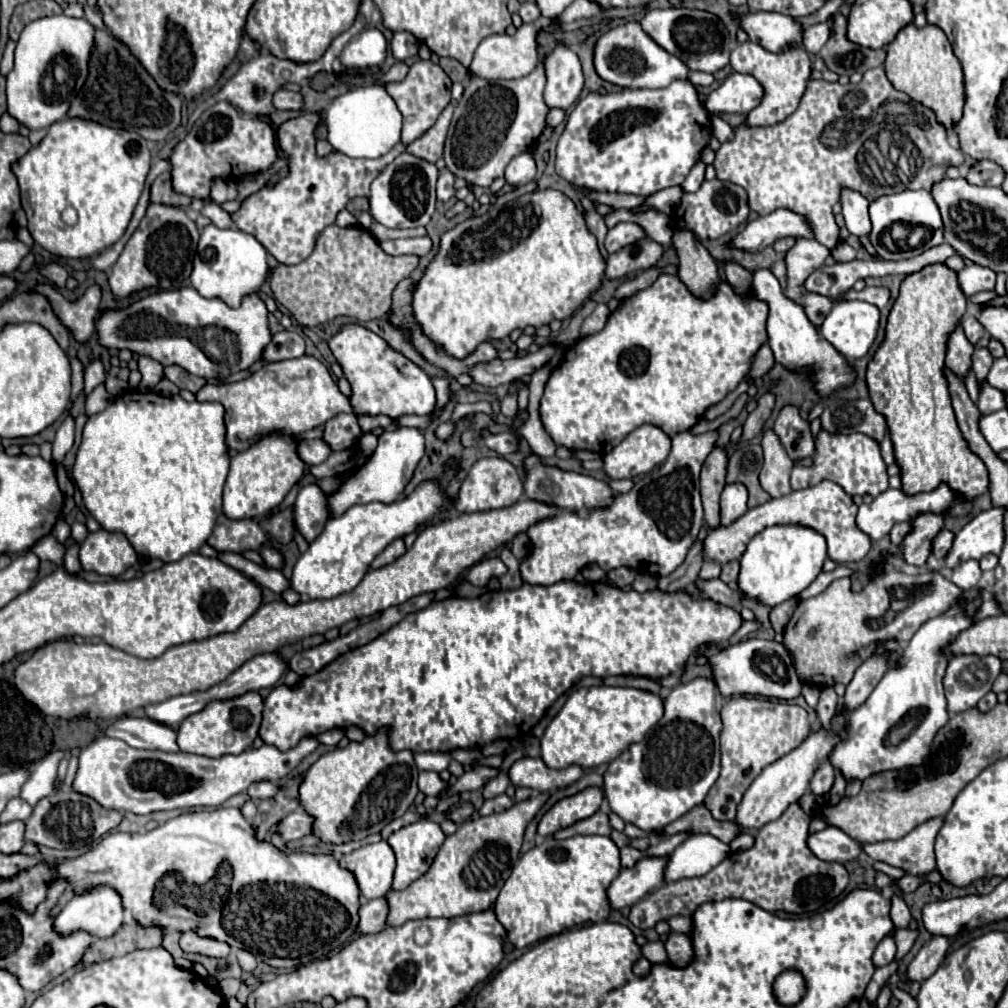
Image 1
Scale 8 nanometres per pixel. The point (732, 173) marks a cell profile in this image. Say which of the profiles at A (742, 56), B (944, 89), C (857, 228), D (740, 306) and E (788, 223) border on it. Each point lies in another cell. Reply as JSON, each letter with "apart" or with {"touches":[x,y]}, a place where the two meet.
{"A":{"touches":[787,117]},"B":{"touches":[916,101]},"C":{"touches":[852,189]},"D":"apart","E":{"touches":[794,213]}}

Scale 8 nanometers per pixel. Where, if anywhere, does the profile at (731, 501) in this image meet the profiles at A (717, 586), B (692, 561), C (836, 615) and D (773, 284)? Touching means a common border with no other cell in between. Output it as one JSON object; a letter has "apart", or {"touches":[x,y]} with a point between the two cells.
{"A":"apart","B":"apart","C":"apart","D":"apart"}

